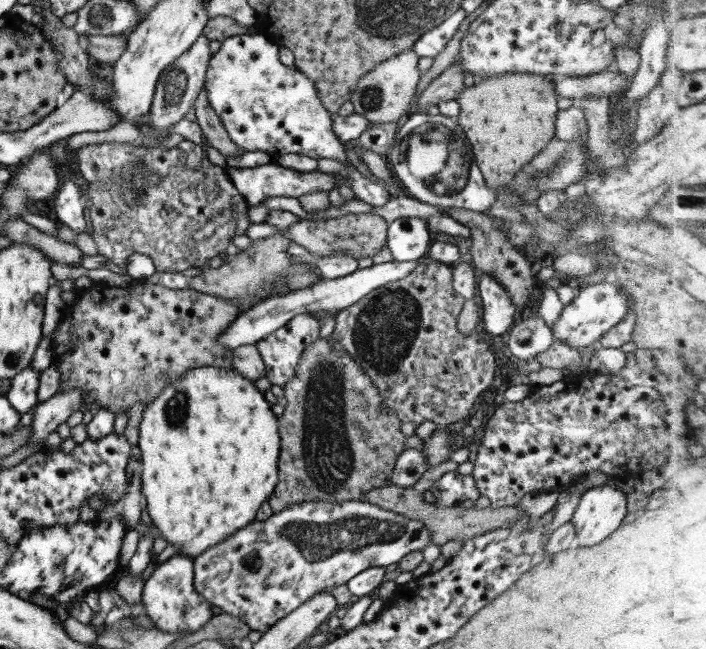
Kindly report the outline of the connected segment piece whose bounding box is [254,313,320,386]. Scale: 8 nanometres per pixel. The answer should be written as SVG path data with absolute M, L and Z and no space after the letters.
M297 314L293 316L283 327L266 334L254 345L260 354L264 364L264 378L271 385L283 386L295 375L295 366L302 357L306 346L318 339L320 324L318 318L311 314Z

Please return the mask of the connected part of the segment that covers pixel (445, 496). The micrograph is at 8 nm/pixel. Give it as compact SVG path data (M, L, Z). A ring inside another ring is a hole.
M455 471L440 475L440 478L433 482L429 492L436 500L434 505L439 508L473 507L480 496L471 475Z

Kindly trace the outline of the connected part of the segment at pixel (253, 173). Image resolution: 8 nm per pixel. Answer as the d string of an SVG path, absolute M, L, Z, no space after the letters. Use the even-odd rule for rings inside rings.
M275 162L257 165L247 168L225 167L224 173L229 182L237 189L237 192L246 200L249 205L259 205L265 198L272 196L287 196L287 198L301 198L310 192L329 192L335 189L338 180L345 179L337 172L321 173L317 168L311 172L301 172L287 169L277 165Z

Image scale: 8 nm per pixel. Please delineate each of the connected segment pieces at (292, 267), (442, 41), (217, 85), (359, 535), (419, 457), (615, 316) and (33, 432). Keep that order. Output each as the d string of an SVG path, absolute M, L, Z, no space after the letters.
M288 228L278 229L273 236L251 241L251 246L246 250L241 250L232 257L226 257L224 264L218 268L209 268L202 271L197 276L188 279L188 288L196 290L201 294L208 294L227 301L239 301L243 303L245 299L265 299L269 297L269 285L275 285L285 278L285 287L288 291L299 290L309 287L319 281L322 276L317 270L309 270L309 264L291 264L287 255L287 247L291 239L288 238Z
M463 9L456 10L435 28L425 32L409 49L418 57L435 58L443 50L447 41L455 34L459 23L465 18L465 15L467 14Z
M256 33L225 38L218 50L208 60L204 91L209 106L222 122L228 137L240 149L249 152L265 152L277 157L284 154L305 154L316 161L331 158L347 161L345 146L332 131L332 115L321 104L314 84L301 71L283 66L278 59L279 46L265 36Z
M367 501L298 502L271 514L265 522L253 520L231 537L196 554L192 559L195 592L223 613L239 617L250 630L265 632L276 620L294 611L315 593L333 589L366 568L386 567L430 542L430 531L421 522L383 510Z
M403 449L394 462L388 481L391 485L411 487L426 469L424 454L420 450Z
M601 282L590 286L576 288L572 302L567 304L559 313L559 319L551 328L553 340L559 339L570 347L582 349L585 346L597 345L600 338L612 326L615 326L627 315L627 295L617 283Z
M81 389L57 391L49 399L37 403L33 409L30 424L30 435L26 444L41 444L48 434L56 432L56 428L65 423L67 417L75 410L82 408Z

